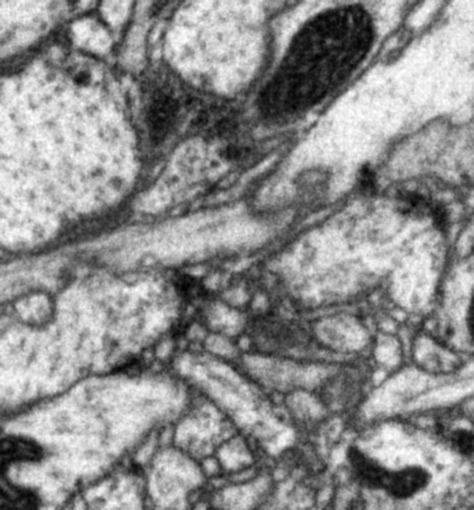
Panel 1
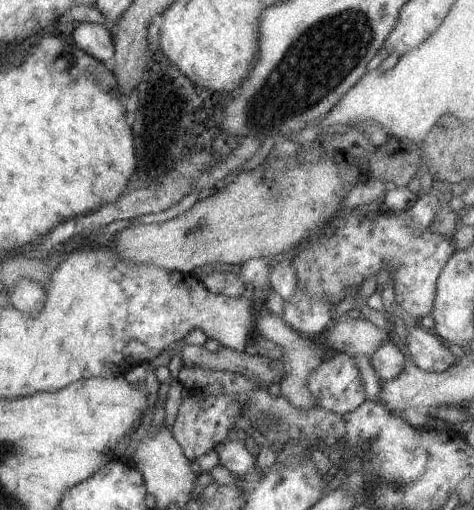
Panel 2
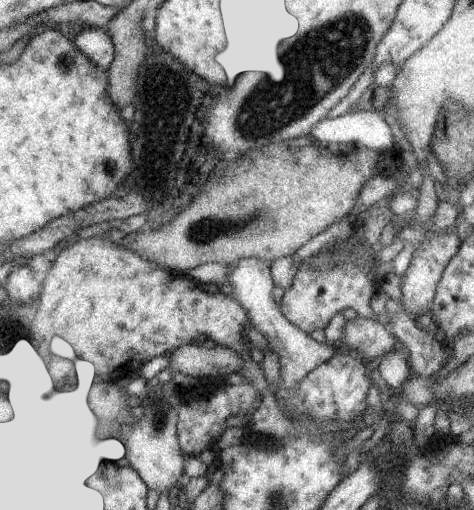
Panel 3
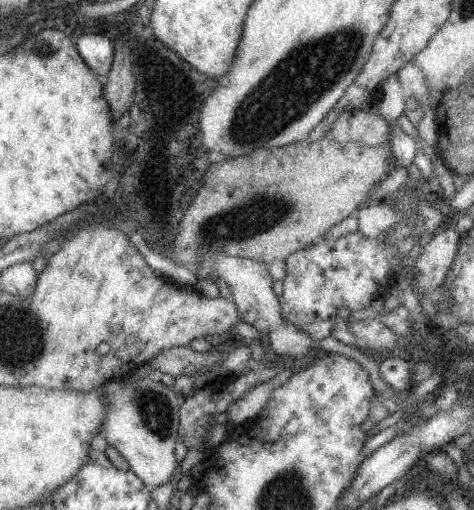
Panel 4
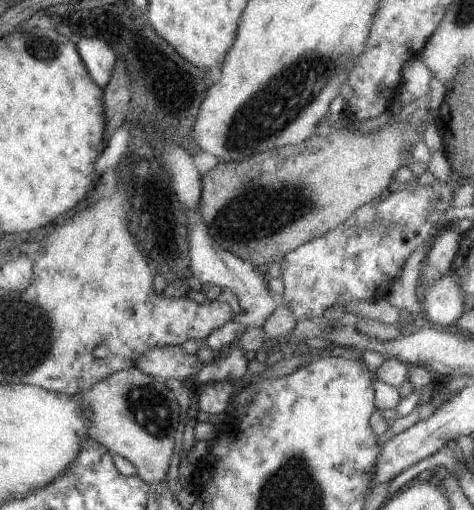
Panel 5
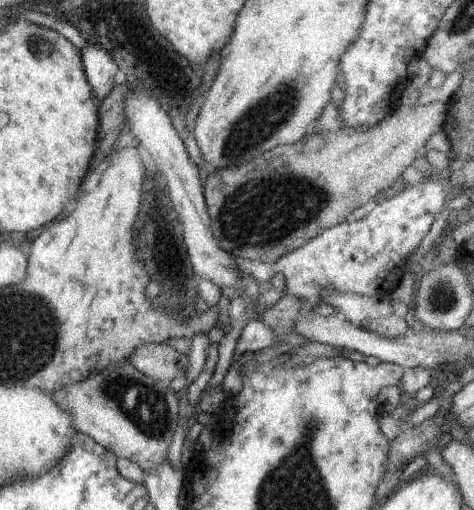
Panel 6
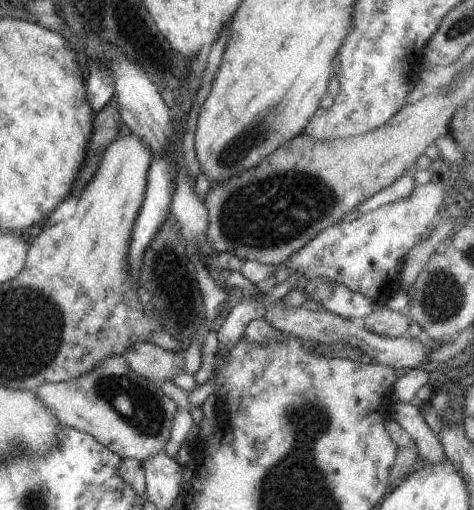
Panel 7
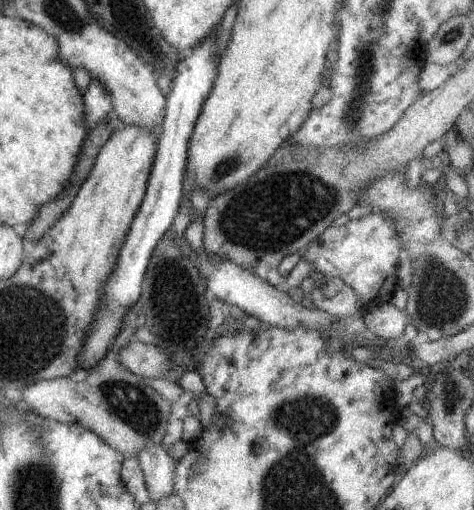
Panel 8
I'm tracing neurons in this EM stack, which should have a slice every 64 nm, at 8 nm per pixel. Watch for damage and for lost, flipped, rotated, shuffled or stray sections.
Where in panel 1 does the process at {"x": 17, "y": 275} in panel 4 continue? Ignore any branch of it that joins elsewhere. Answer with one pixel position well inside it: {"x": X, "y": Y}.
{"x": 34, "y": 308}

